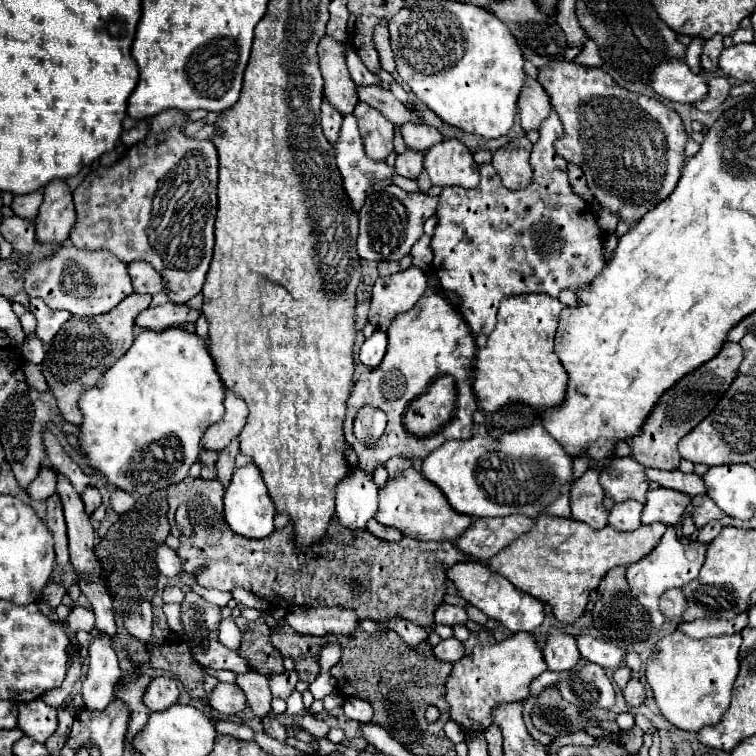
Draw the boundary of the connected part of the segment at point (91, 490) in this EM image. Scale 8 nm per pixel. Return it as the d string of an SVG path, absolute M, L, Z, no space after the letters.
M88 486L86 490L84 490L84 494L82 494L82 502L84 502L84 506L86 506L86 512L88 512L88 516L92 516L92 512L100 506L100 494L98 494L98 488L94 488L94 486Z

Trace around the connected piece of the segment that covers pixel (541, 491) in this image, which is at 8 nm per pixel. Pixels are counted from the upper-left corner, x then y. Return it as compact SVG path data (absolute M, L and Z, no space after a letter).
M540 422L512 430L500 438L472 436L468 440L444 442L422 462L422 474L446 496L452 510L472 518L482 516L538 516L550 504L560 486L572 478L572 458L548 436Z

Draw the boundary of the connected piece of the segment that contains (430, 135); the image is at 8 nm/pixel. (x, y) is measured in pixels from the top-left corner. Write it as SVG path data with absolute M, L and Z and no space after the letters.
M404 124L400 126L400 134L406 146L416 152L426 152L430 146L444 140L434 126L426 126L426 124Z

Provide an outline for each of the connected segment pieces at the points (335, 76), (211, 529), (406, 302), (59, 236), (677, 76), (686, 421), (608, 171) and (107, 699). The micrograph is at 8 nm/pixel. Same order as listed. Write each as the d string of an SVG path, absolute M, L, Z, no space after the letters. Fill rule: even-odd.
M326 34L318 42L318 56L324 76L324 96L328 96L328 102L336 110L340 110L342 114L350 114L358 104L358 92L346 68L344 44Z
M184 478L182 482L172 484L166 490L166 500L170 504L168 510L168 520L172 524L172 534L180 540L178 546L178 556L182 560L182 568L190 572L196 582L204 588L216 588L216 590L234 590L234 588L244 588L260 598L284 598L284 600L270 600L272 606L280 608L290 608L290 606L300 606L300 608L314 608L314 606L344 606L352 608L358 612L358 618L386 618L386 616L402 616L422 628L434 624L432 612L436 606L440 606L444 598L444 584L448 582L446 578L446 568L452 564L466 560L466 556L456 550L456 546L448 540L444 542L420 542L412 538L402 538L400 542L384 542L376 536L372 536L368 530L350 530L342 526L336 518L332 516L326 534L322 536L320 542L312 544L310 548L296 548L294 546L294 526L288 522L284 528L274 530L272 536L266 536L264 540L248 540L242 536L236 536L226 520L224 520L224 486L218 480L202 480L202 478ZM180 504L190 506L190 522L194 526L194 536L184 538L174 522L174 512Z
M410 266L408 270L396 272L386 278L378 278L372 290L372 302L368 322L376 330L386 330L388 324L402 312L408 312L424 294L428 282L420 268Z
M52 180L44 188L44 202L36 216L36 236L40 242L64 244L76 220L72 190L64 180Z
M684 60L660 62L648 80L656 94L672 102L692 104L708 94L706 78L702 78L702 74L694 74Z
M726 342L716 358L702 364L700 368L684 376L674 388L664 392L664 398L660 398L650 418L646 420L642 434L636 436L634 440L628 440L628 444L632 446L632 458L644 464L646 468L668 470L668 472L676 470L680 464L680 454L676 448L680 438L684 438L690 430L694 430L714 410L718 400L726 394L726 390L734 382L740 362L742 362L742 346L736 342Z
M552 60L550 66L538 68L538 82L550 96L552 108L558 112L560 122L564 126L564 136L554 142L556 152L566 160L582 168L588 178L588 186L594 198L610 208L630 224L636 224L654 204L668 198L680 180L686 146L686 132L680 116L660 104L654 98L634 94L630 90L620 88L604 70L588 68L568 60Z
M108 634L92 640L88 672L82 682L84 708L90 712L102 712L114 700L114 684L120 680L122 670L118 666L116 652Z

